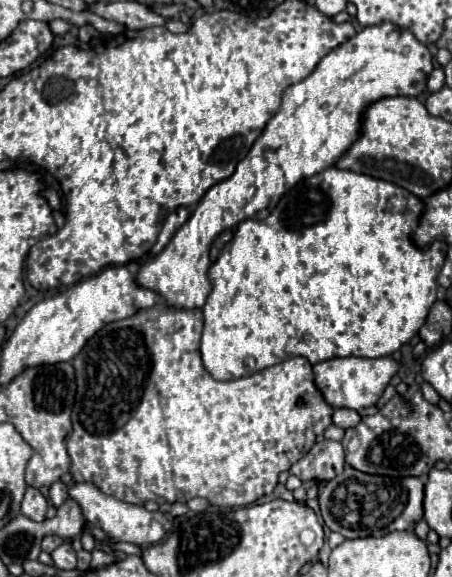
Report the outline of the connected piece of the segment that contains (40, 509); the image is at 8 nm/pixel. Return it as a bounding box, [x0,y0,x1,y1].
[22,487,46,521]

